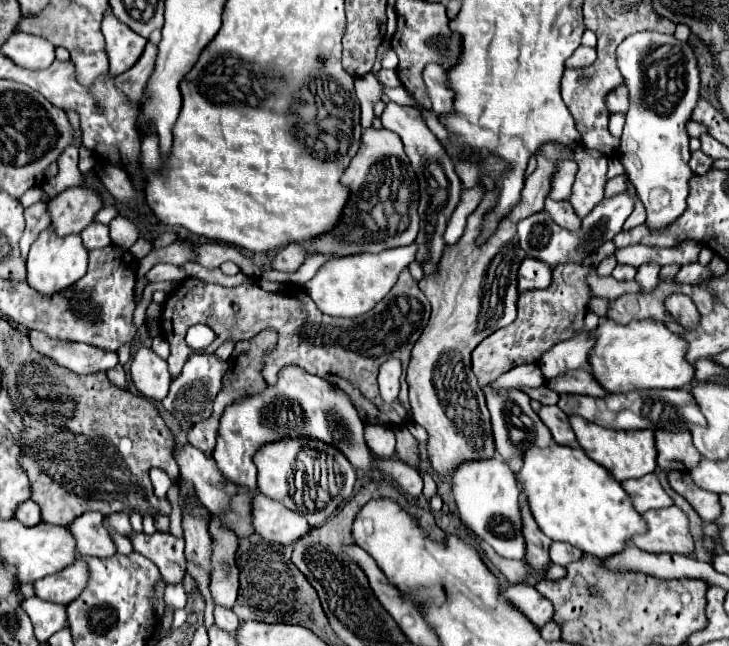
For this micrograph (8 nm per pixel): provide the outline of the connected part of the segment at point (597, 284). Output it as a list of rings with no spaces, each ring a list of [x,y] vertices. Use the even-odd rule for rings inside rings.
[[[593,268],[589,270],[585,280],[587,280],[587,286],[589,286],[593,296],[601,296],[607,300],[615,300],[621,294],[637,293],[637,284],[634,280],[617,282],[615,278],[601,278],[595,274]]]

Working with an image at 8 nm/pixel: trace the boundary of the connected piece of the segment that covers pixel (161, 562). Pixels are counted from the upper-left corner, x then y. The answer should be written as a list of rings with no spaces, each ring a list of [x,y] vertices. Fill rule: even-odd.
[[[133,532],[131,542],[135,552],[149,558],[161,570],[165,584],[183,582],[187,570],[187,560],[183,556],[183,548],[185,548],[183,538],[161,532],[155,532],[153,536],[147,536],[143,532],[141,534]]]

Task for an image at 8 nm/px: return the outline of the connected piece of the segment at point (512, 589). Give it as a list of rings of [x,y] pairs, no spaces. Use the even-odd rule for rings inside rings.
[[[511,584],[503,592],[503,598],[511,602],[521,614],[525,614],[539,630],[553,618],[553,604],[543,598],[531,584]]]

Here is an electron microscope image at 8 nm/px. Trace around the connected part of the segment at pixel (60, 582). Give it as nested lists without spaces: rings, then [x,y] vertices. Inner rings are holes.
[[[75,560],[71,566],[67,566],[67,570],[61,570],[59,574],[53,574],[35,582],[35,592],[43,600],[69,604],[75,598],[79,598],[87,582],[89,582],[87,564],[83,560]]]

